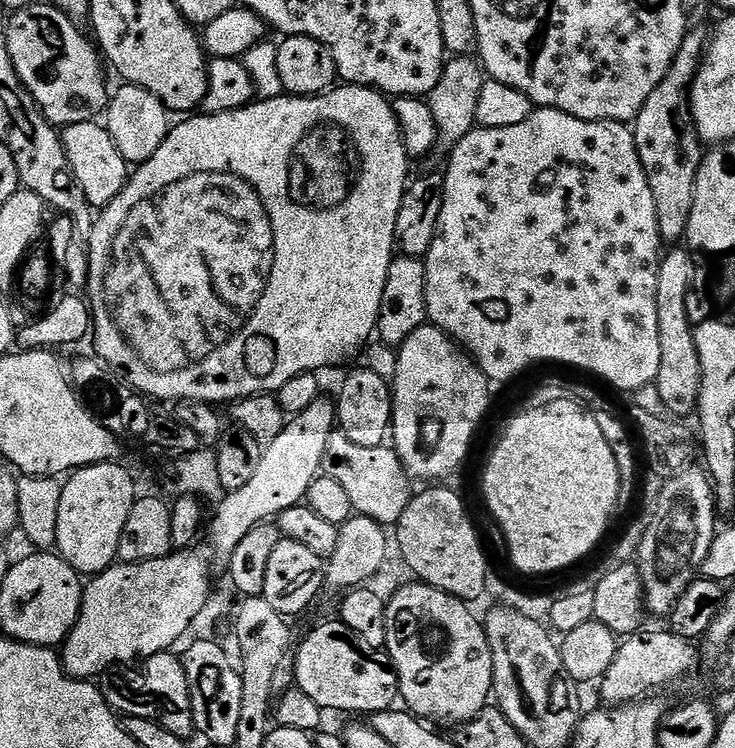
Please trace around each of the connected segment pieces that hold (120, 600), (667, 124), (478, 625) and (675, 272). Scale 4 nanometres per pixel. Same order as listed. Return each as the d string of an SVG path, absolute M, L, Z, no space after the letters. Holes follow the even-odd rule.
M327 398L315 400L313 404L306 406L306 410L302 410L285 423L282 434L278 434L274 442L263 445L258 466L250 477L250 482L223 497L225 500L217 506L216 517L209 524L207 521L206 535L199 543L187 550L173 550L167 556L141 564L117 562L104 572L91 577L84 589L80 616L62 645L65 673L74 680L91 681L113 666L132 666L135 665L132 664L135 660L143 662L159 652L175 649L175 644L183 636L189 635L191 623L197 617L198 610L210 601L212 567L215 564L228 565L234 550L238 550L238 542L242 542L242 538L246 538L246 534L250 534L254 526L279 517L280 512L290 510L290 506L305 503L310 482L314 482L317 476L321 475L322 454L326 451L326 442L337 428L335 403Z
M695 28L684 33L684 41L666 74L666 78L662 78L662 82L658 82L658 86L654 86L654 94L650 94L650 98L646 98L642 110L634 121L638 158L642 162L646 182L650 182L650 194L654 194L654 210L658 214L658 230L660 239L664 242L668 242L668 240L680 242L685 239L690 222L690 210L694 206L696 175L702 159L702 141L692 124L689 89L692 87L692 79L696 77L696 71L700 69L700 62L704 59L710 36L707 31L704 33L702 29Z
M411 582L401 592L396 592L387 601L386 610L386 651L392 668L398 674L400 683L399 699L405 700L407 711L425 721L449 720L449 725L465 724L489 707L492 690L492 651L484 633L483 623L471 612L465 601L454 598L442 590L432 588L423 582ZM424 624L433 624L444 631L444 649L441 652L428 652L424 645Z
M680 246L673 247L676 248L673 252L665 251L663 253L660 269L658 270L658 330L660 333L658 334L658 342L662 346L662 362L658 366L658 374L655 378L656 389L658 390L658 394L662 398L662 402L666 402L666 410L669 414L676 418L688 418L684 416L692 416L696 411L696 399L698 398L698 394L700 393L700 363L698 362L698 350L696 349L696 338L694 335L693 325L690 323L688 325L688 287L692 284L692 264L694 268L694 260L691 255L683 247L680 249Z

